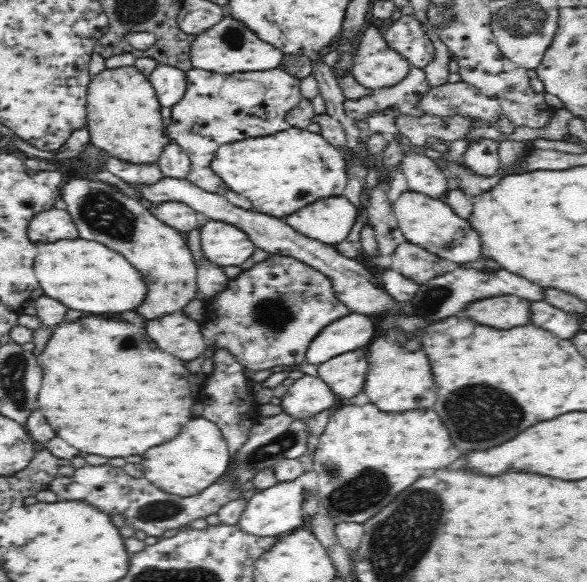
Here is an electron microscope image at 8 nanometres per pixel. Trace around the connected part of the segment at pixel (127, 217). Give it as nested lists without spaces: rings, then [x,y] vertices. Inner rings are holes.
[[[73,176],[70,180],[67,180],[61,186],[59,200],[65,202],[65,210],[69,212],[69,216],[73,218],[73,222],[79,226],[83,238],[87,238],[87,240],[99,240],[99,242],[111,246],[113,250],[121,252],[125,258],[133,260],[133,264],[137,264],[137,268],[141,268],[141,272],[145,272],[145,278],[149,282],[149,294],[147,294],[145,304],[139,308],[139,312],[143,312],[145,318],[151,320],[151,318],[163,316],[165,312],[181,311],[197,296],[197,265],[194,263],[187,242],[181,237],[179,231],[153,215],[151,208],[145,208],[141,202],[137,202],[137,200],[121,194],[115,186],[111,186],[107,182],[87,177]],[[109,230],[115,230],[117,236],[113,238],[109,234]]]

